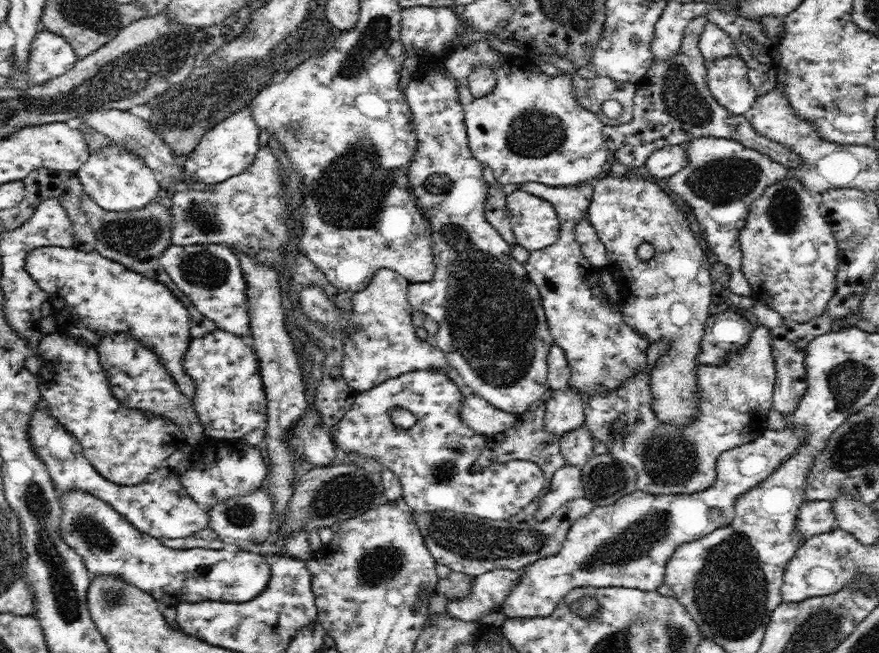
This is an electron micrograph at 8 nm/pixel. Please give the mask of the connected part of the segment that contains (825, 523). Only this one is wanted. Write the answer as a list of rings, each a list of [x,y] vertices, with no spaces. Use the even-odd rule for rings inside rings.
[[[806,501],[798,510],[796,531],[802,535],[802,540],[822,532],[830,532],[834,528],[837,528],[837,524],[832,501]]]

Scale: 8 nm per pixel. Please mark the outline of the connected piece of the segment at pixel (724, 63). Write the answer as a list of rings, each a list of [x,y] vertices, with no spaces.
[[[742,57],[720,58],[711,64],[706,62],[706,68],[710,68],[706,74],[708,89],[723,108],[735,116],[744,115],[753,108],[759,95],[750,82],[748,67]]]

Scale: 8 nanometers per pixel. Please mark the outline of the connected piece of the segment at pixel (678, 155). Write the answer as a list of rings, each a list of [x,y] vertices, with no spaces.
[[[684,145],[665,146],[654,151],[644,167],[656,179],[674,176],[687,166],[688,160]]]

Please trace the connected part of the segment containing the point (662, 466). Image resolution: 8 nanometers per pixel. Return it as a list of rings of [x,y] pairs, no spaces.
[[[757,326],[752,330],[752,334],[750,334],[749,341],[744,348],[730,352],[728,356],[726,356],[726,360],[724,360],[724,364],[700,364],[696,368],[698,371],[697,379],[698,379],[698,398],[697,398],[697,413],[696,416],[683,427],[678,427],[676,425],[670,425],[670,423],[660,423],[658,419],[656,419],[656,415],[654,415],[654,411],[652,411],[652,389],[650,389],[650,375],[651,370],[648,366],[642,368],[638,374],[634,374],[629,379],[626,379],[616,390],[604,393],[596,393],[593,397],[588,397],[586,404],[584,406],[584,414],[585,414],[585,424],[584,426],[591,432],[591,436],[593,438],[597,438],[606,446],[607,453],[616,460],[620,462],[626,462],[631,464],[635,468],[637,472],[637,489],[642,492],[649,492],[650,494],[694,494],[694,492],[700,492],[702,490],[706,490],[706,488],[710,488],[712,484],[714,484],[714,480],[716,480],[716,465],[718,456],[721,455],[721,452],[726,450],[730,450],[732,448],[736,448],[741,444],[749,443],[752,440],[756,440],[760,434],[762,434],[763,430],[766,430],[766,416],[768,416],[768,412],[770,410],[774,410],[774,405],[772,405],[773,400],[773,390],[775,387],[775,375],[776,375],[776,364],[771,351],[771,334],[770,329],[765,326]]]

